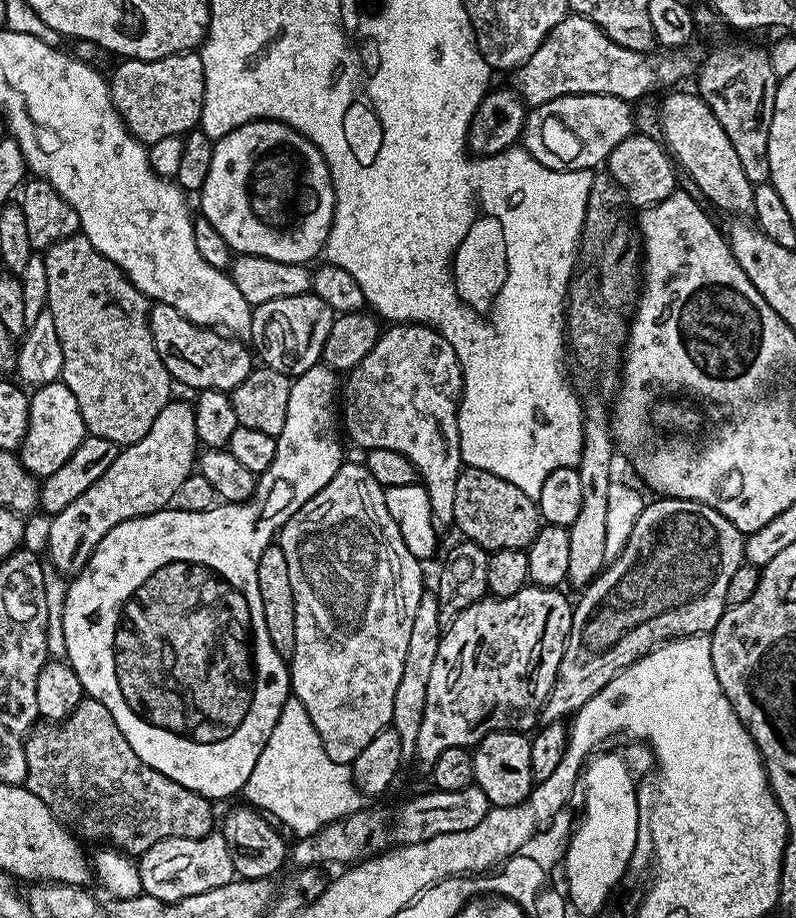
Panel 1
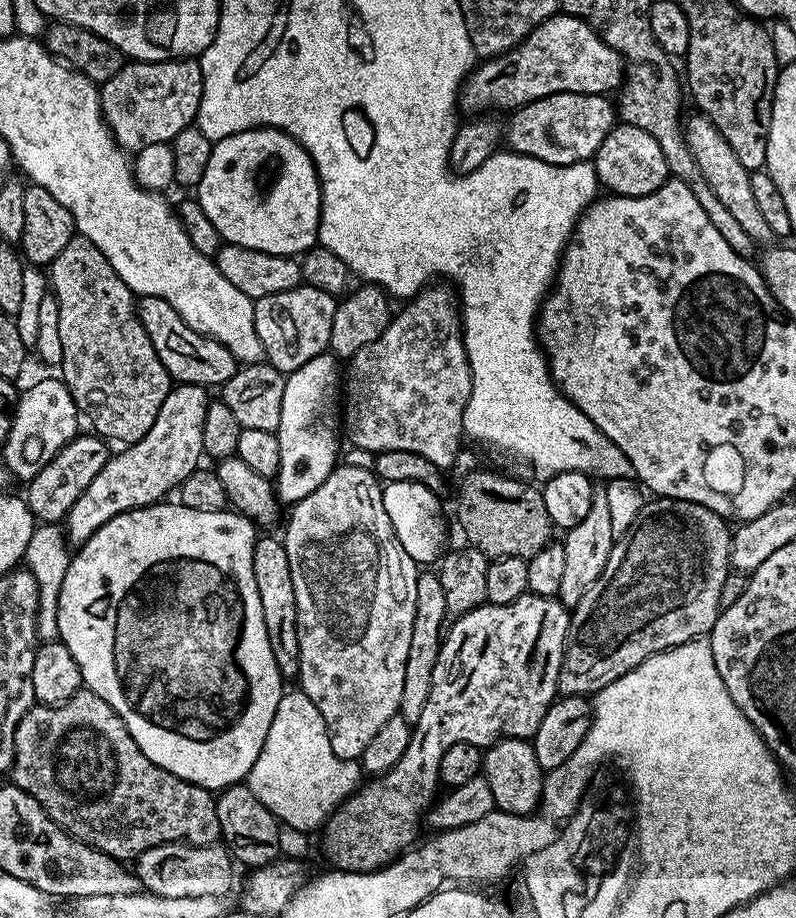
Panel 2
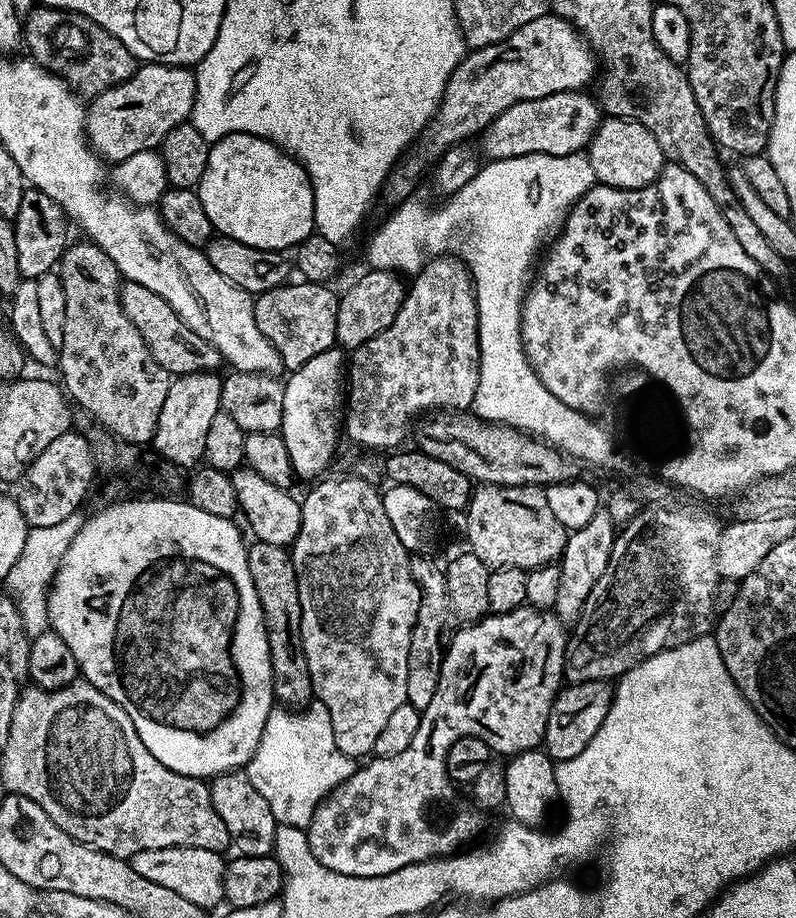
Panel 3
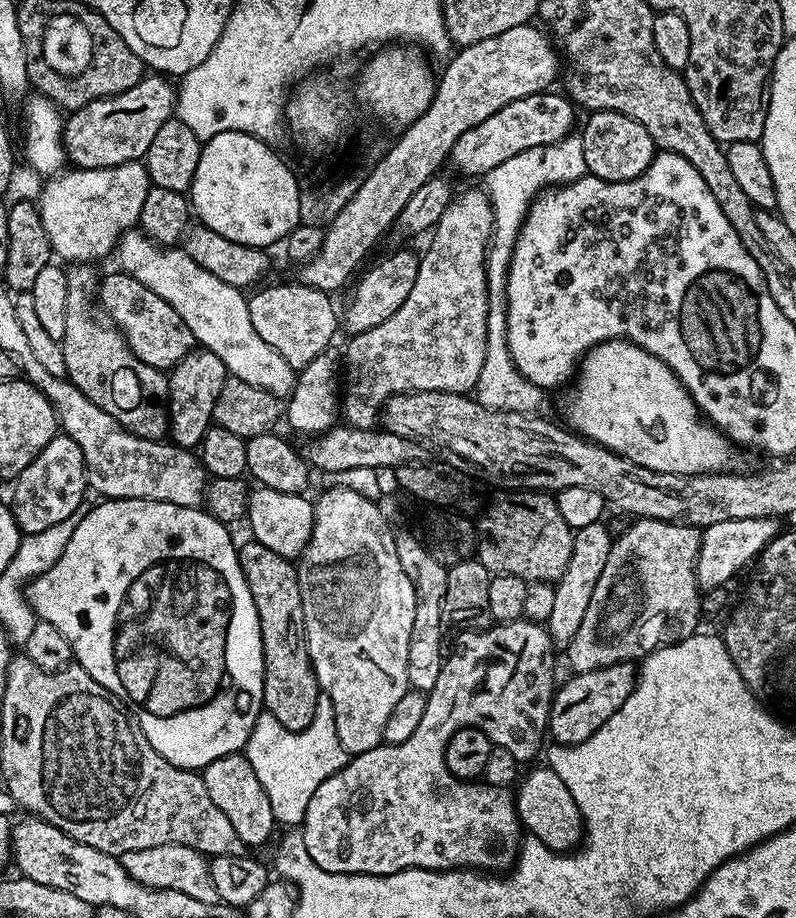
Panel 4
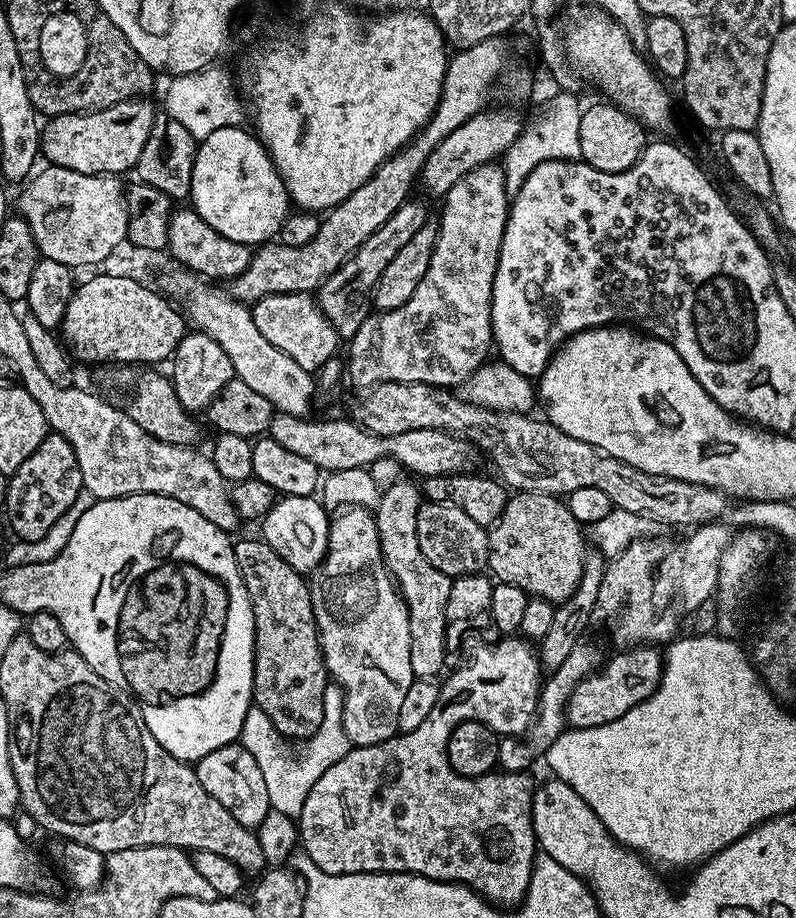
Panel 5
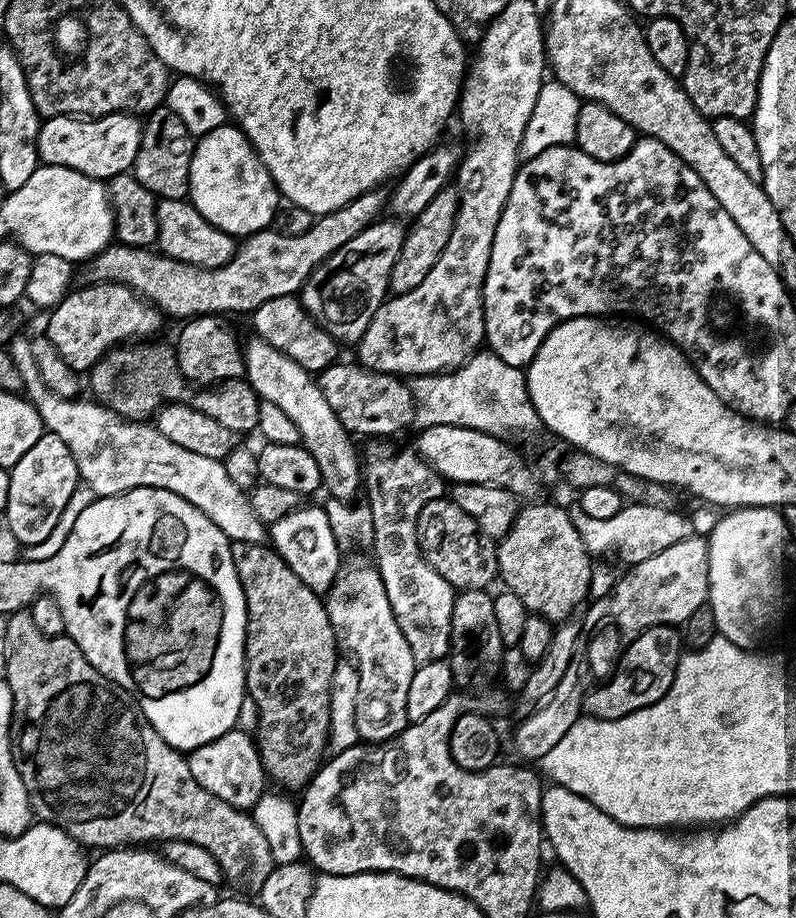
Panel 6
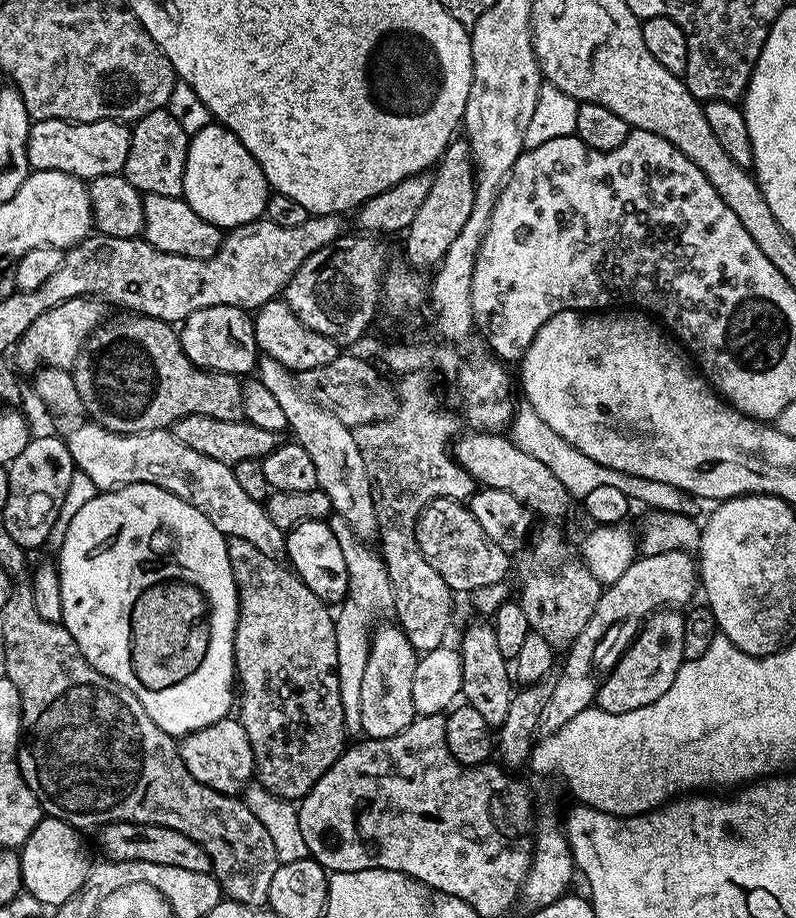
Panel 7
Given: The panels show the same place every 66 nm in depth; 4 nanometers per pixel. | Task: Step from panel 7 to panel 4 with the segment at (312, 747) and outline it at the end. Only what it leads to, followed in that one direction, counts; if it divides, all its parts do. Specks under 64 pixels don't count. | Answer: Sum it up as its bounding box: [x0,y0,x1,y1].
[238,540,321,732]

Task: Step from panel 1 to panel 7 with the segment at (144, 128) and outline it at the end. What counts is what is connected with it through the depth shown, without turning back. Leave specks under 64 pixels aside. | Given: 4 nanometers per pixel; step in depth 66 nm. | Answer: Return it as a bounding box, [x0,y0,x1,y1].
[28,120,130,182]

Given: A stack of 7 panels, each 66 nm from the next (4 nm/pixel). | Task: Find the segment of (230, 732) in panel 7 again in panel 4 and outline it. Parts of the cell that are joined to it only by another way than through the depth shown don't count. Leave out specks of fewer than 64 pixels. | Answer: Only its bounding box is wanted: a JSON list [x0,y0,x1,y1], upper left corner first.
[202,754,278,849]

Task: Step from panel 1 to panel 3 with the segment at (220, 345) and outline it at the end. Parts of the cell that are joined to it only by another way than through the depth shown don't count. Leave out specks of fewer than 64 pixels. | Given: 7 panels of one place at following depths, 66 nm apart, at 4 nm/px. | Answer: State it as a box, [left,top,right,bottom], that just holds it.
[120,282,221,377]

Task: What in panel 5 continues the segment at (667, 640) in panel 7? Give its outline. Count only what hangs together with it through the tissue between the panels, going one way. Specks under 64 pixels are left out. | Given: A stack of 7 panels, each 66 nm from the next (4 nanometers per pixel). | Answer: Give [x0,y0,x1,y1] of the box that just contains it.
[567,646,664,728]

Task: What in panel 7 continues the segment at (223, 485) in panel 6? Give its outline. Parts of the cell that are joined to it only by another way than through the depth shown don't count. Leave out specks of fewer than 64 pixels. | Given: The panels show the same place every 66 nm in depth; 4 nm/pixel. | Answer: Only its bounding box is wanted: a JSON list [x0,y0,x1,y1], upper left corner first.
[66,422,286,560]

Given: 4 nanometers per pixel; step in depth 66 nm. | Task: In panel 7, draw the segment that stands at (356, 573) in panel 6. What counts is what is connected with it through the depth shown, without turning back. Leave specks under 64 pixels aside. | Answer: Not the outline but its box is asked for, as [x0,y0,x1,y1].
[360,622,418,740]

